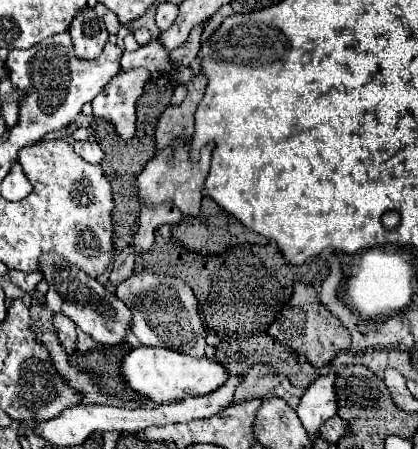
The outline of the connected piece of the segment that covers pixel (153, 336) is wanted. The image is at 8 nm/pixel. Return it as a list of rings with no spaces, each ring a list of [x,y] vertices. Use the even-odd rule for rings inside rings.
[[[134,270],[132,276],[116,286],[116,298],[132,310],[130,330],[144,346],[162,346],[194,356],[204,354],[206,330],[200,318],[200,304],[196,302],[192,288],[182,280],[150,270]]]

